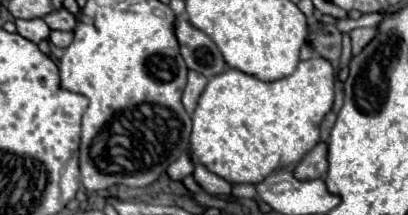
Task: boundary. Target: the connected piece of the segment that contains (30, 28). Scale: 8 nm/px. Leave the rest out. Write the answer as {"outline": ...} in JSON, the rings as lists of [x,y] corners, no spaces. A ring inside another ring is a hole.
{"outline":[[[42,18],[40,20],[16,20],[16,28],[22,38],[26,38],[34,44],[40,44],[50,34],[50,28],[44,24]]]}

